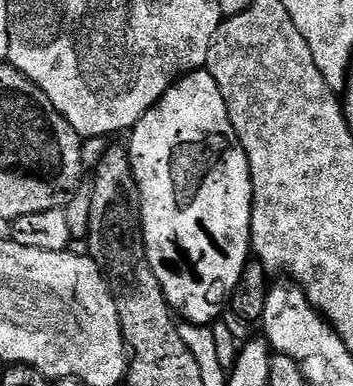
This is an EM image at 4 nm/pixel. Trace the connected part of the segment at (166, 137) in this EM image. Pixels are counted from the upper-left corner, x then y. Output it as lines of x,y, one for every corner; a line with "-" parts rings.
208,70
187,73
172,88
167,89
161,95
160,102
154,108
149,108
147,114
143,114
141,121
133,125
128,136
127,151
133,172
137,176
137,185
141,195
141,228
145,232
145,249
147,258
151,262
151,270
155,270
155,278
159,278
165,301
169,303
170,309
182,321
190,324
212,325
222,319
221,311
224,308
226,311
227,305
230,303
235,290
235,282
239,282
239,274
243,274
243,266
251,259
249,231
251,230
251,210
253,209
253,183
251,182
247,154
235,134
235,126
231,126
231,118
227,114
227,102
223,102
223,94
219,90
219,86
215,86
215,78
211,78

